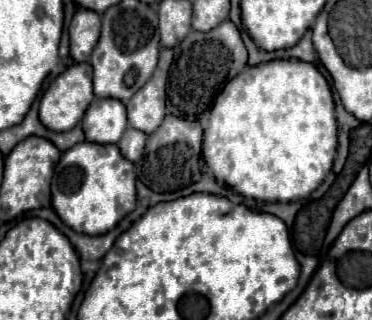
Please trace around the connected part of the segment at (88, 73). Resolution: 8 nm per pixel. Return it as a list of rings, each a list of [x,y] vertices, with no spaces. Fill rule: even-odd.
[[[83,62],[83,64],[73,64],[69,66],[65,72],[61,72],[51,84],[49,88],[45,90],[45,94],[41,96],[41,104],[39,104],[39,120],[55,130],[55,132],[65,132],[65,130],[71,130],[75,124],[79,124],[79,120],[83,118],[87,106],[91,104],[93,100],[93,86],[91,86],[91,80],[93,80],[93,68],[89,62]]]

